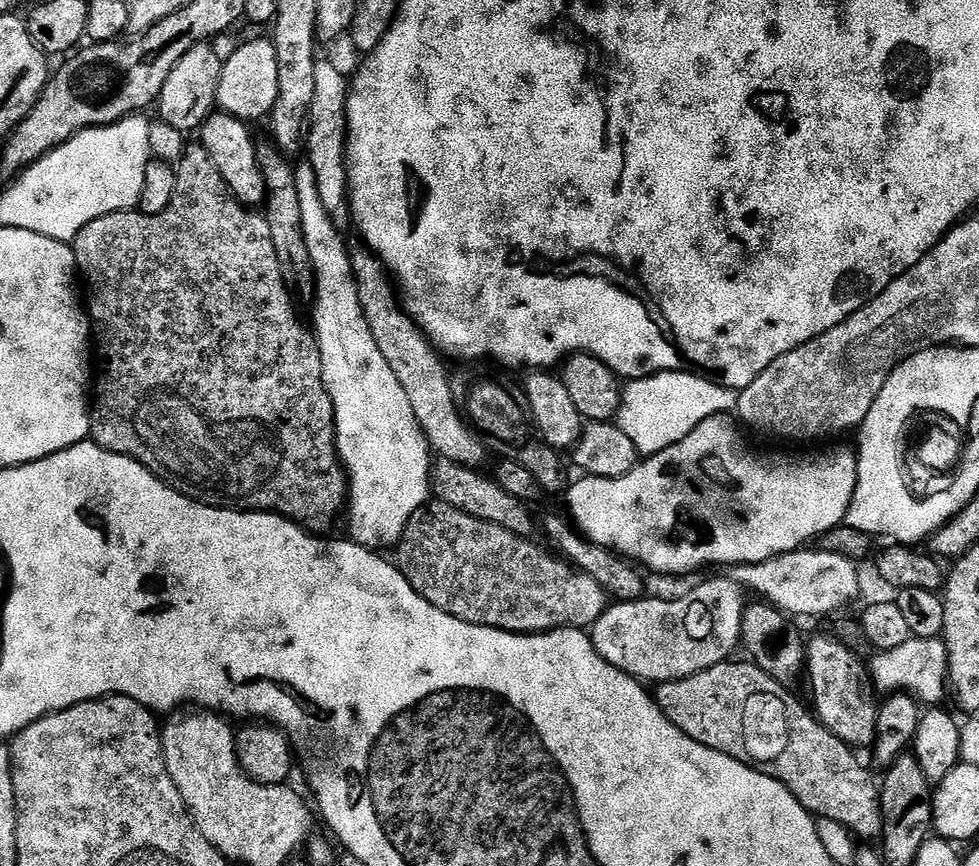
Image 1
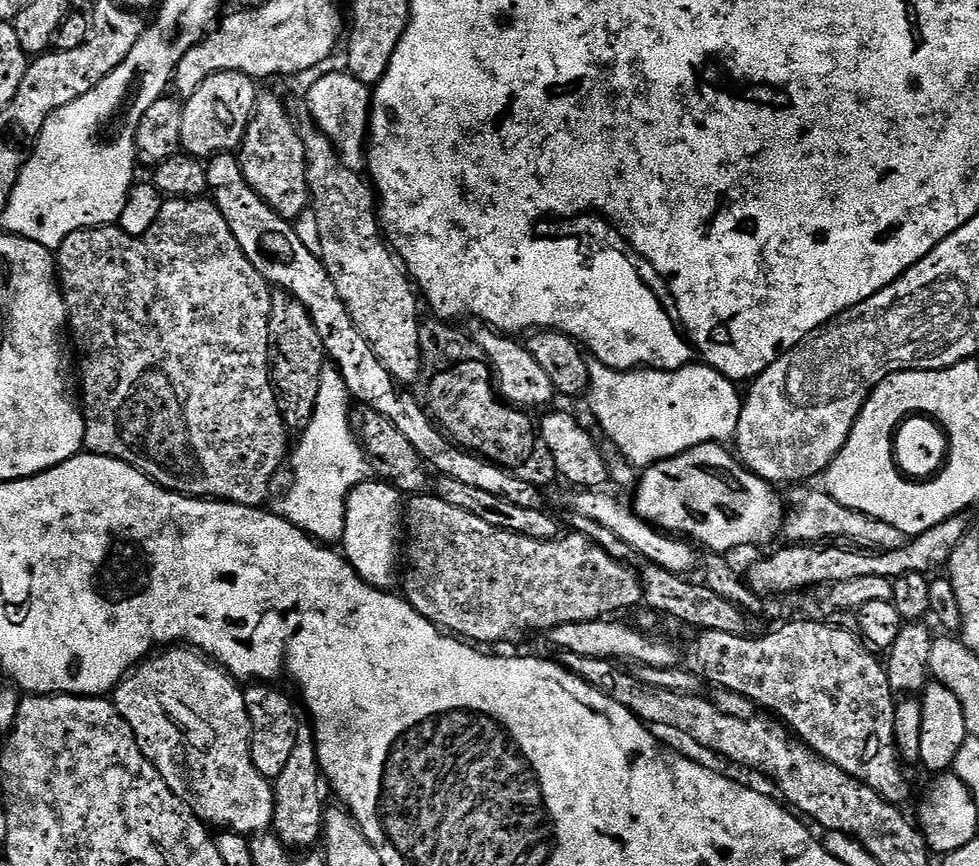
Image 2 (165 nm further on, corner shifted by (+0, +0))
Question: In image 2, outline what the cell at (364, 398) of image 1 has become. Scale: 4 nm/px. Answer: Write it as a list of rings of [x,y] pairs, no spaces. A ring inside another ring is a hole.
[[[325,366],[312,421],[303,429],[301,436],[304,437],[297,448],[295,445],[290,456],[292,485],[280,497],[275,497],[276,515],[289,520],[295,528],[301,528],[313,540],[325,546],[336,546],[343,541],[348,496],[352,489],[364,483],[370,472],[368,454],[352,426],[348,404],[348,387],[342,374],[335,366]]]

